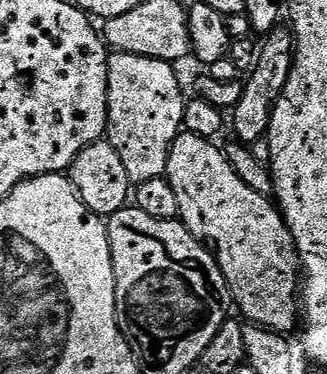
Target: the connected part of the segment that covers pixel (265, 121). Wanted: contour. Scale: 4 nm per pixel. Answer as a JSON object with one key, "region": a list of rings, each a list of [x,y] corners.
{"region":[[[276,26],[262,37],[257,66],[243,80],[241,102],[229,116],[229,124],[235,127],[234,139],[240,144],[252,146],[266,137],[273,110],[281,98],[281,90],[285,90],[285,82],[289,82],[289,74],[295,61],[295,37],[290,27]]]}

